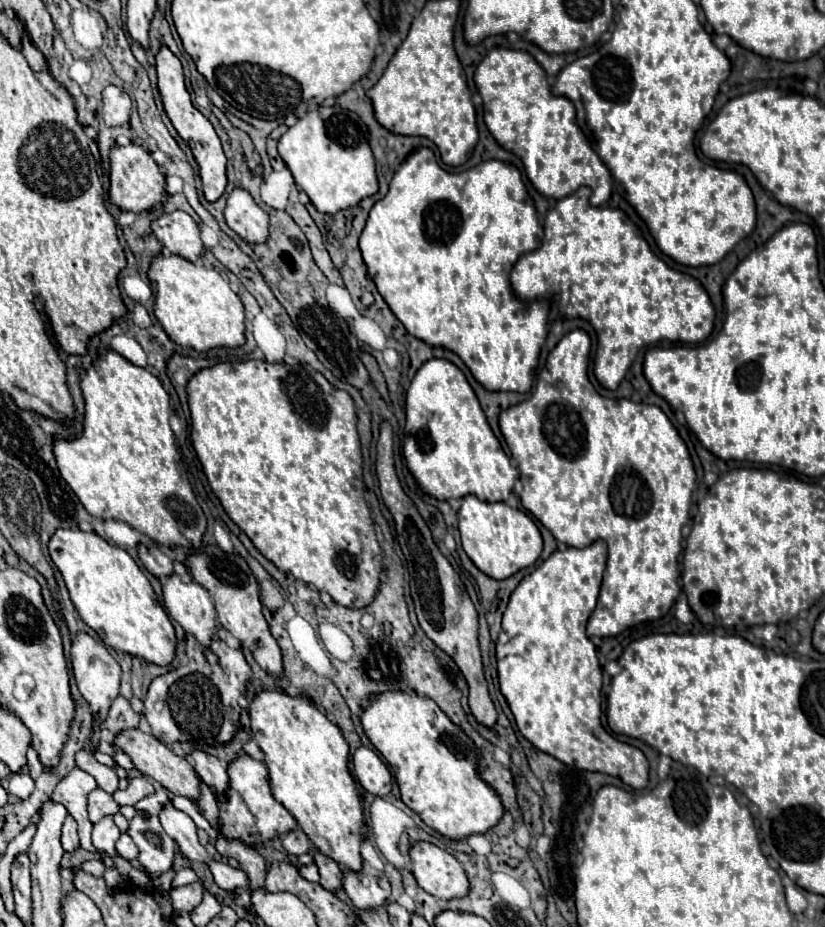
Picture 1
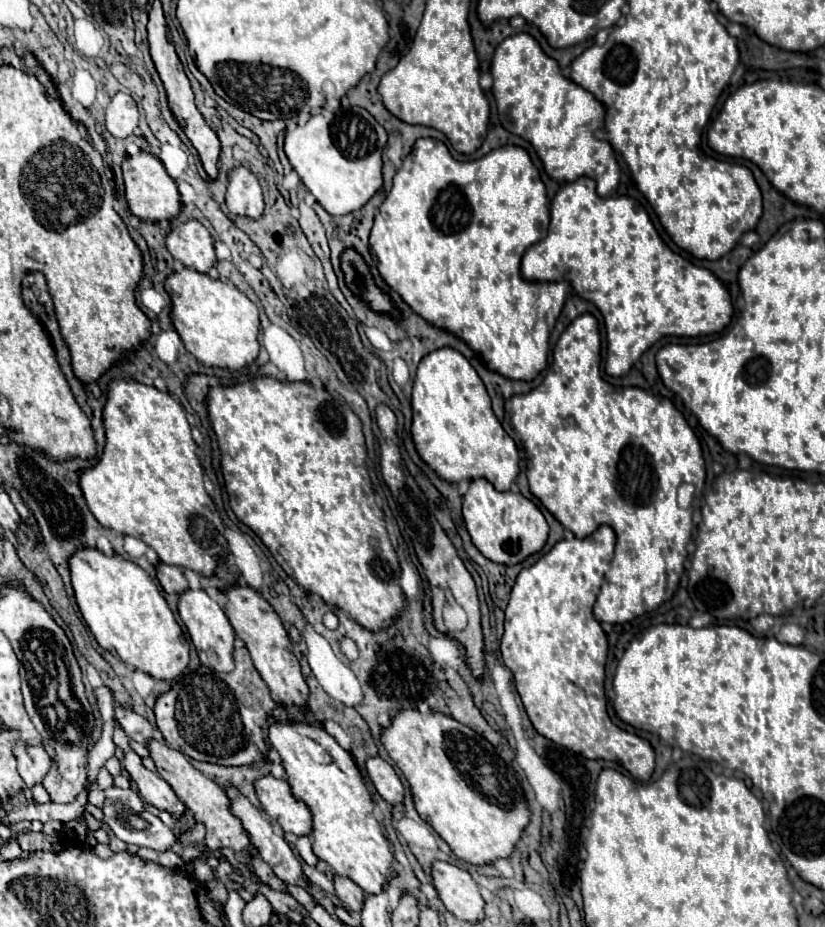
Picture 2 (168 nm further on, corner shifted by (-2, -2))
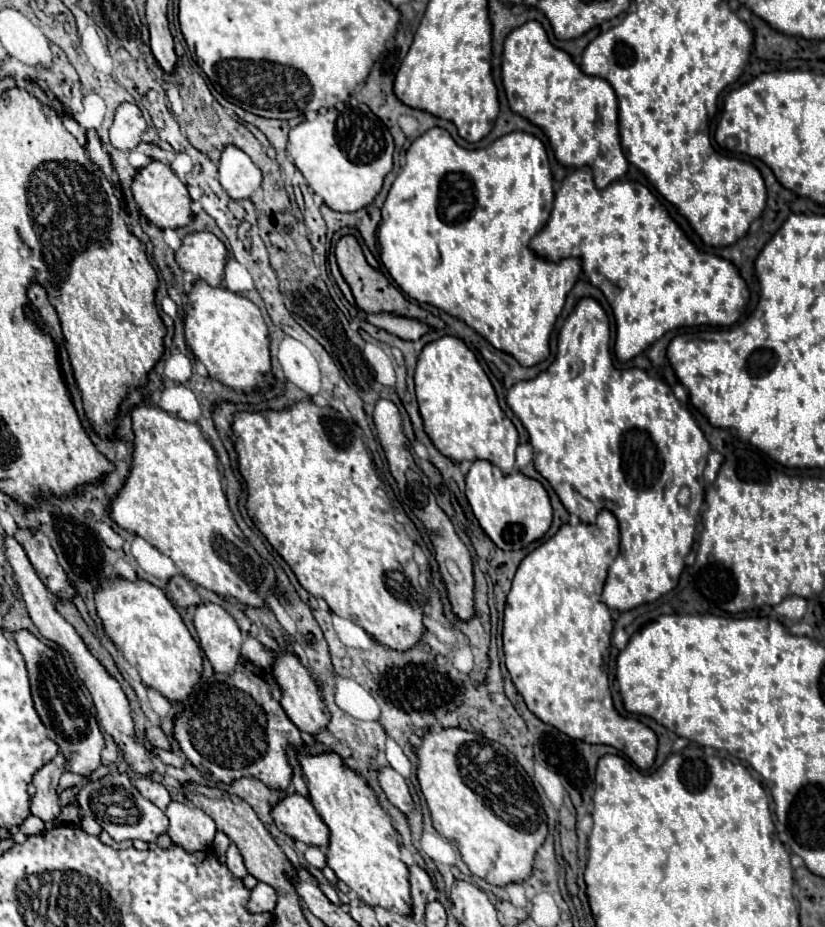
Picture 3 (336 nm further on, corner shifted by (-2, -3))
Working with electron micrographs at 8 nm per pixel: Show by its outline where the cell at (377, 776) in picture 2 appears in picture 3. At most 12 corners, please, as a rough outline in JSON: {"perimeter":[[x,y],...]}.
{"perimeter":[[393,768],[379,770],[379,784],[403,814],[415,802],[405,778]]}

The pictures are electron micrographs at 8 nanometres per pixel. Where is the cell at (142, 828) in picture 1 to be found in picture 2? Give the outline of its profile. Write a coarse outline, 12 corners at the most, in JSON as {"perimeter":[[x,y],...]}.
{"perimeter":[[103,805],[111,831],[127,843],[169,851],[177,837],[149,811]]}

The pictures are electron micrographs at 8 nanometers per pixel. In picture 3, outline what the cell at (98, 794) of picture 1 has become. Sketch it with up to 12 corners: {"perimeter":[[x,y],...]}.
{"perimeter":[[151,776],[135,780],[145,798],[161,810],[169,806],[171,796],[161,782]]}

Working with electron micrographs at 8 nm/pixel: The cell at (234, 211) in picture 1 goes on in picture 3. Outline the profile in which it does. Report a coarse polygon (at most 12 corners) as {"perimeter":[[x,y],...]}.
{"perimeter":[[233,144],[223,148],[217,170],[235,200],[251,198],[261,170]]}

